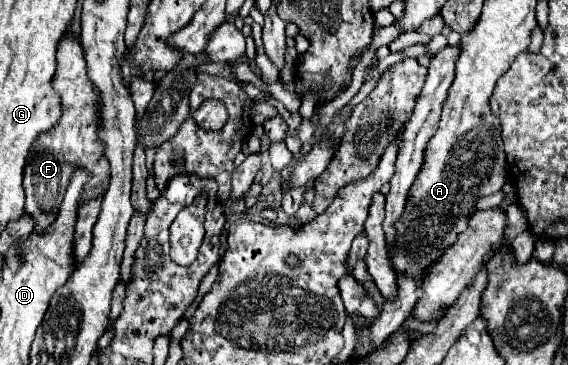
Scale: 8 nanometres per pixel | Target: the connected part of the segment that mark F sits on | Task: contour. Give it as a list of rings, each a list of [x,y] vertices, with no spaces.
[[[65,34],[57,48],[57,72],[51,80],[53,90],[61,98],[63,116],[51,132],[39,136],[29,150],[25,172],[23,172],[23,188],[25,188],[25,212],[35,222],[35,232],[47,230],[59,214],[61,200],[65,196],[65,188],[77,168],[83,168],[93,174],[93,178],[83,188],[83,204],[87,200],[97,198],[99,194],[107,192],[109,186],[109,164],[103,156],[101,140],[97,138],[97,112],[95,112],[95,90],[87,80],[83,48],[73,36]]]

